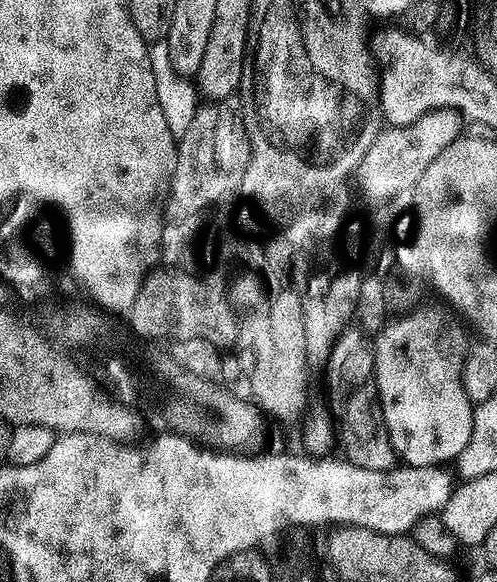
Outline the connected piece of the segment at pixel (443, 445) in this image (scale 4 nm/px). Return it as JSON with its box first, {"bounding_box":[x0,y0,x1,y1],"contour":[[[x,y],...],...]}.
{"bounding_box":[373,303,475,466],"contour":[[[428,303],[399,315],[399,320],[391,319],[383,324],[373,341],[374,380],[378,384],[382,421],[388,430],[395,457],[403,465],[446,466],[457,461],[464,446],[468,446],[468,438],[472,438],[475,405],[470,403],[462,381],[466,370],[468,339],[462,329],[463,321],[449,307],[433,308]]]}

